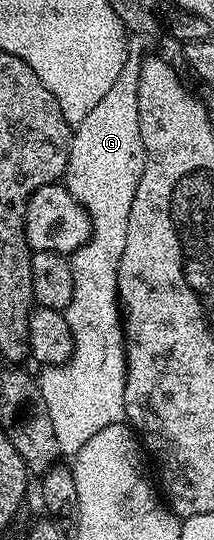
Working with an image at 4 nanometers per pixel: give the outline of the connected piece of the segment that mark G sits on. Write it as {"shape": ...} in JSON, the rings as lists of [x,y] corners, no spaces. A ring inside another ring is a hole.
{"shape":[[[138,33],[127,37],[126,60],[116,82],[100,103],[80,122],[70,138],[70,153],[64,183],[72,198],[90,219],[90,237],[69,257],[72,270],[72,302],[65,308],[66,321],[72,330],[74,353],[67,364],[52,364],[41,369],[36,379],[48,417],[52,420],[53,433],[59,442],[63,457],[78,455],[80,446],[104,430],[104,426],[120,424],[126,420],[124,410],[124,386],[126,385],[126,338],[124,335],[124,312],[118,298],[118,267],[124,254],[124,238],[128,234],[128,210],[132,210],[132,198],[136,186],[140,186],[140,174],[144,174],[146,147],[140,138],[140,114],[138,113],[138,82],[141,64],[148,54],[149,39]]]}

